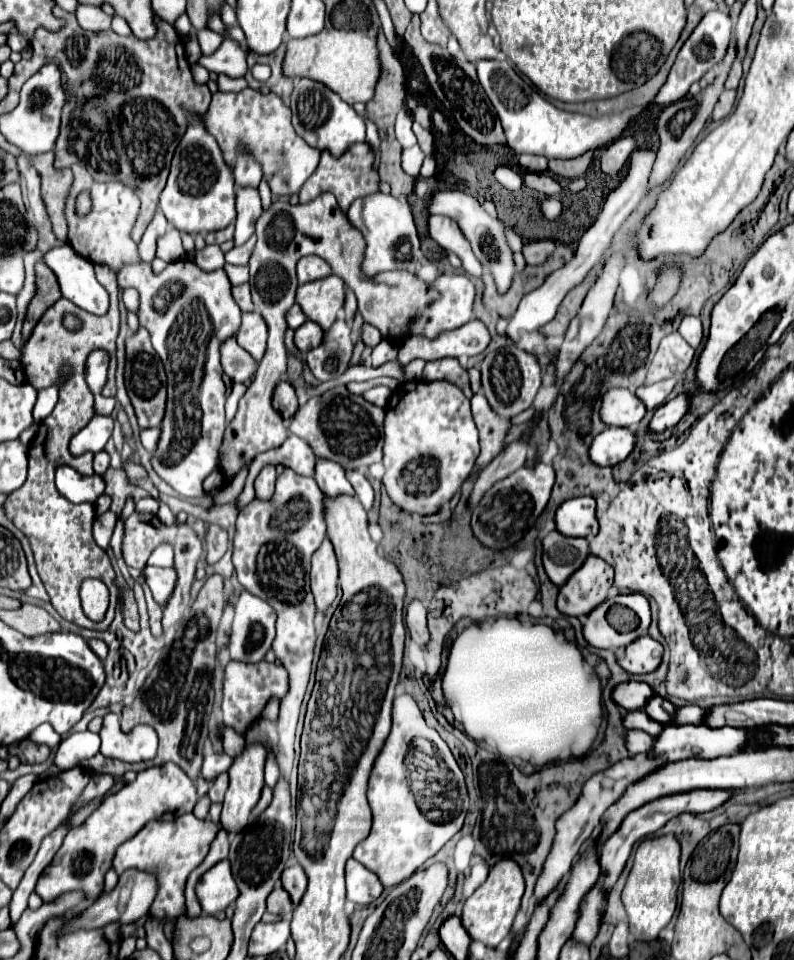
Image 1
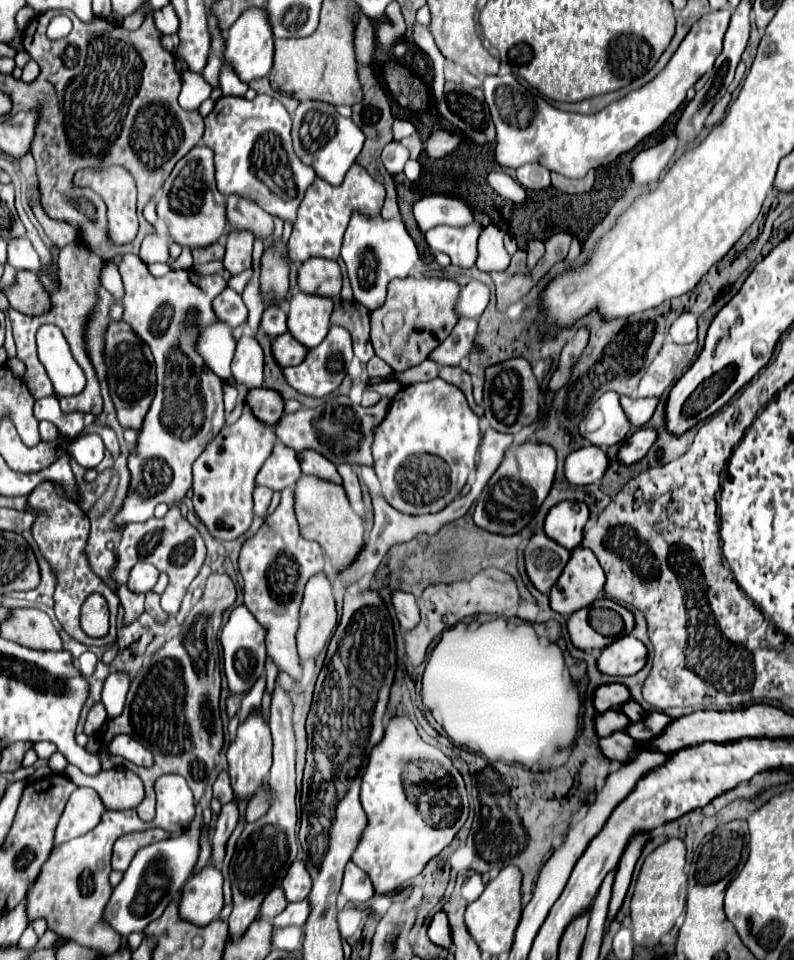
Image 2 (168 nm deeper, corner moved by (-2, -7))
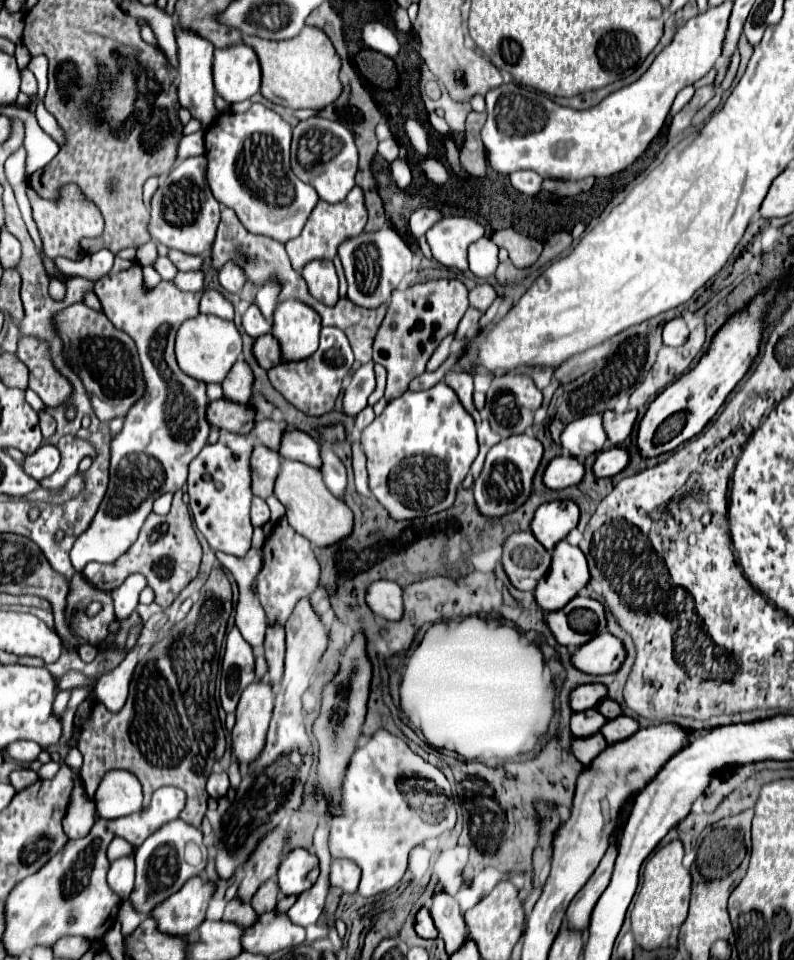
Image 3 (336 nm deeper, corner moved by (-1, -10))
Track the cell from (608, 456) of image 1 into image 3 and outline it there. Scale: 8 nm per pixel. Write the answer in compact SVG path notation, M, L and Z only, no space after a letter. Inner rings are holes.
M560 455L546 465L542 481L546 487L556 491L580 483L582 475L584 475L584 465L580 465L576 459L570 459L570 455Z

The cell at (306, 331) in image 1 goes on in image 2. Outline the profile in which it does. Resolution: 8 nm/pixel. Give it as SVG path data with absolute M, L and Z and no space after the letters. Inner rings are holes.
M283 334L273 340L273 356L279 366L297 366L305 360L307 352L309 350L291 334Z

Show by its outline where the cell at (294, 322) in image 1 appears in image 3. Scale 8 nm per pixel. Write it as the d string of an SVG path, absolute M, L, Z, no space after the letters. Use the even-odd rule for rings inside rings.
M250 305L242 315L242 327L250 337L258 337L258 335L270 331L270 321L266 321L262 317L262 313L258 311L256 305Z

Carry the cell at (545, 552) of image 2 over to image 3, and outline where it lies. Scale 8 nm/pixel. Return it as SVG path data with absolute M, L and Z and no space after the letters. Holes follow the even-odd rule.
M518 531L508 535L502 545L502 567L516 589L534 591L550 567L550 551L530 531Z

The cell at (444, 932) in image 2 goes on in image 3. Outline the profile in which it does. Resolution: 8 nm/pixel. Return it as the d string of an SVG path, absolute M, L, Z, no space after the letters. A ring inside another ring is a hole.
M426 907L418 909L418 913L416 913L414 931L416 931L420 937L424 937L424 939L434 939L434 937L438 935L438 931L436 931L436 927L434 927L434 923L432 923L430 913L428 913Z

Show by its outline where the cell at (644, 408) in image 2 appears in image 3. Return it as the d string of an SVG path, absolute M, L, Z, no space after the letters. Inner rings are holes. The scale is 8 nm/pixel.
M604 411L602 415L602 427L606 431L606 437L612 445L622 443L634 429L634 421L636 421L638 411L626 411L622 415L616 415L614 411Z

